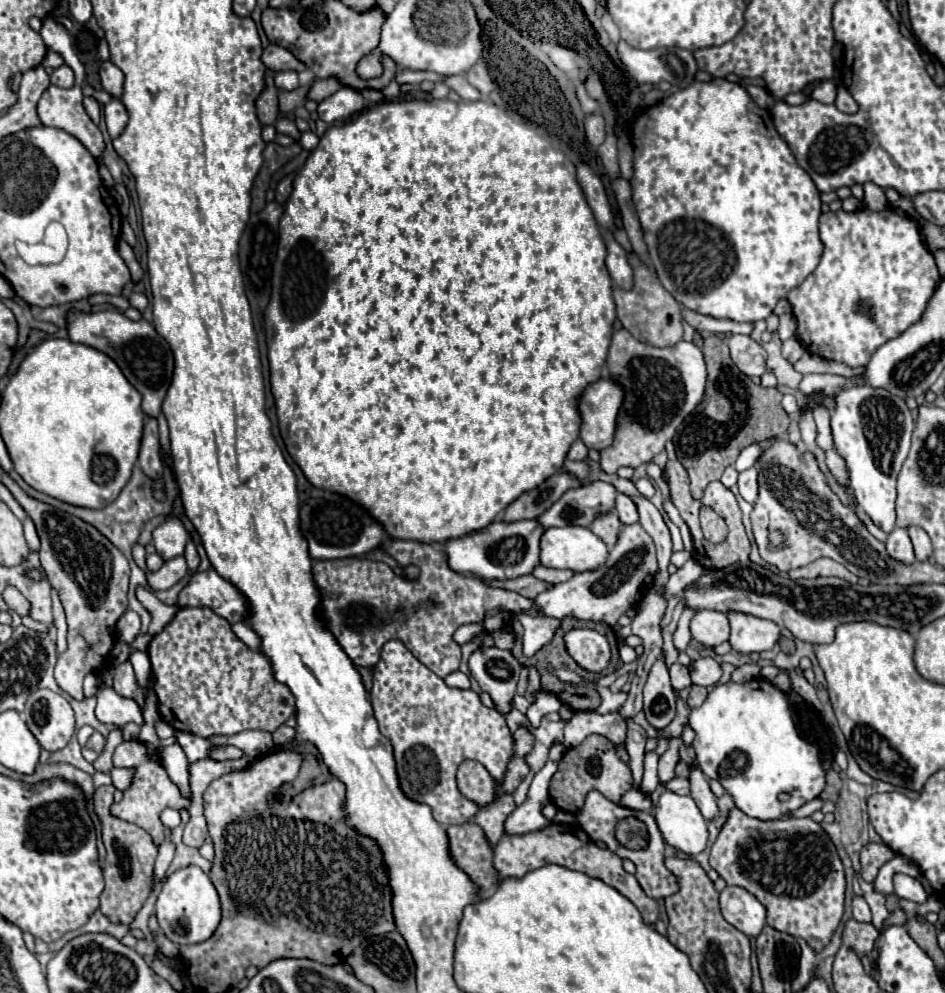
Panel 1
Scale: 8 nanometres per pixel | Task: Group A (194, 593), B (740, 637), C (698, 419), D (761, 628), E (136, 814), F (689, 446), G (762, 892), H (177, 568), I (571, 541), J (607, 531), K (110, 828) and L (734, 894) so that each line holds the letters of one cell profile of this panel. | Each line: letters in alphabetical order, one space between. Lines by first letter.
A
B D
C F
E
G
H
I
J
K
L

